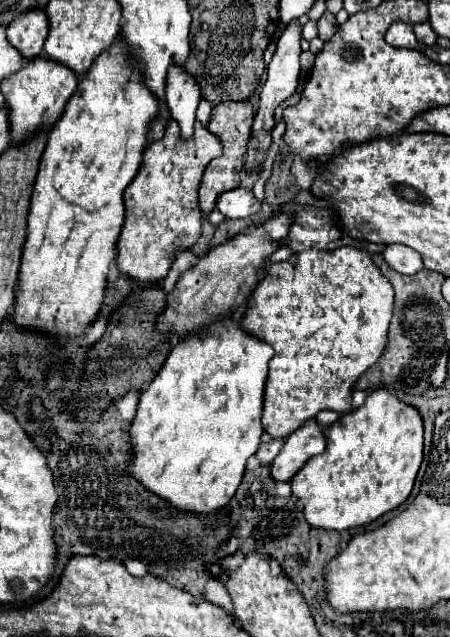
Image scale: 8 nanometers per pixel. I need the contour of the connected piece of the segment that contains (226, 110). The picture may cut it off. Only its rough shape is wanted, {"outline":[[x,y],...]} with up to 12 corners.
{"outline":[[243,102],[213,106],[209,130],[223,156],[209,162],[199,204],[239,186],[255,108]]}

